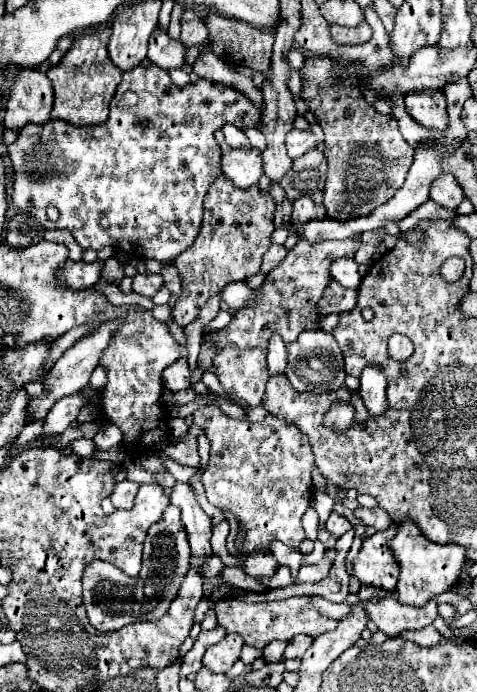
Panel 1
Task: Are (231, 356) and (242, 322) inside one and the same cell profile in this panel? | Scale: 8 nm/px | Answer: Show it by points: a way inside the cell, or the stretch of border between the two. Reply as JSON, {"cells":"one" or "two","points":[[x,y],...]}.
{"cells":"two","points":[[214,373],[215,368],[212,360],[215,358],[215,355],[221,349],[227,348],[228,346],[237,346],[241,349],[255,347],[267,349]]}

